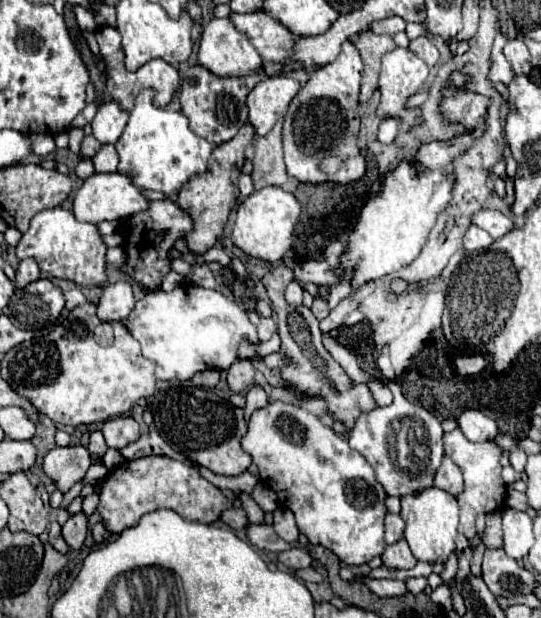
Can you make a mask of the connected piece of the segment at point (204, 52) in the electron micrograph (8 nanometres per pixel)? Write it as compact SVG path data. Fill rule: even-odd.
M213 18L209 24L203 26L197 56L199 56L199 64L217 76L245 76L261 68L261 56L251 44L249 36L237 30L229 18Z

